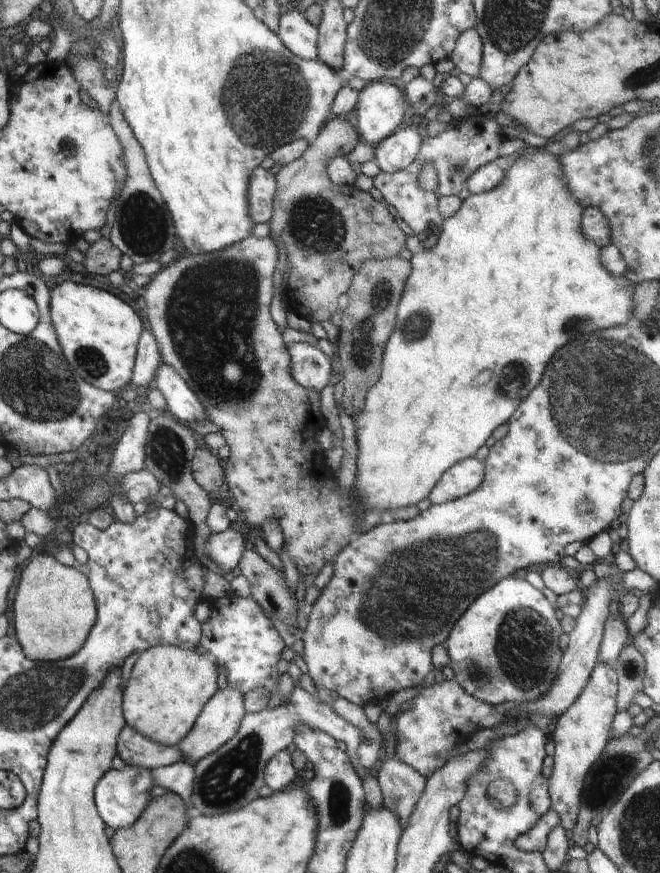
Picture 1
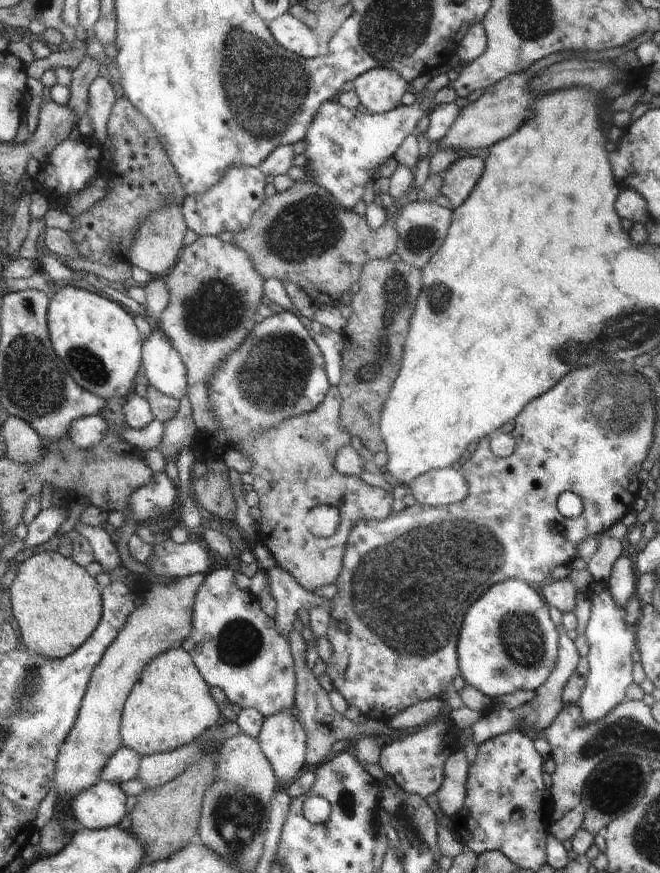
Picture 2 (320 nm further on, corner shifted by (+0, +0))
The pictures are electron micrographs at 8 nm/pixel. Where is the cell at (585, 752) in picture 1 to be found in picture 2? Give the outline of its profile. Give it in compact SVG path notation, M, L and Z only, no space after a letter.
M594 582L589 586L588 593L588 598L592 605L590 618L584 635L588 639L589 644L587 659L590 669L584 689L577 701L584 723L591 723L598 721L599 718L606 717L615 706L618 706L624 700L626 688L633 682L632 666L635 661L632 659L632 653L636 650L635 644L638 644L634 629L635 626L631 627L625 621L625 608L612 598L608 584Z

